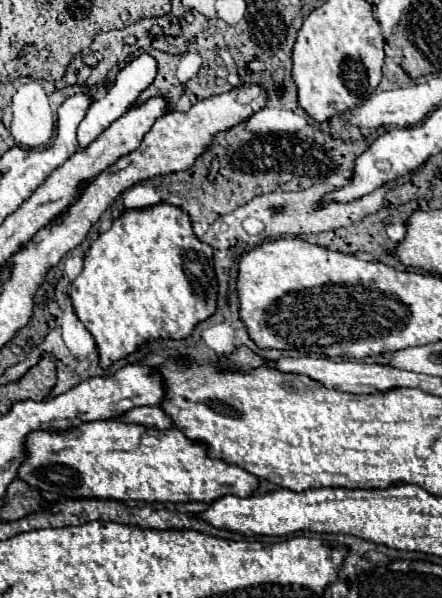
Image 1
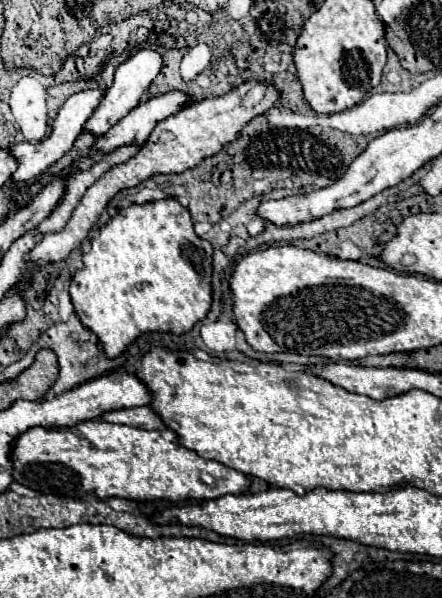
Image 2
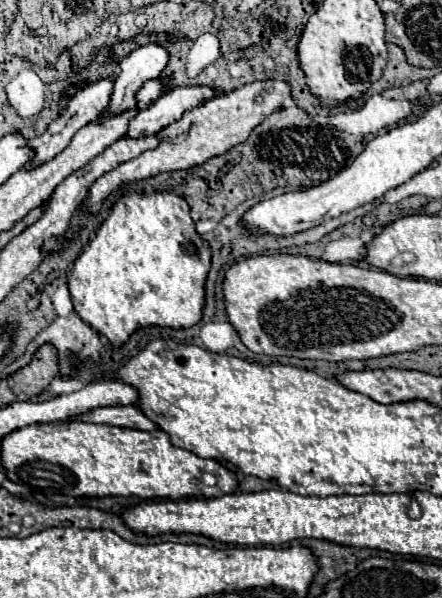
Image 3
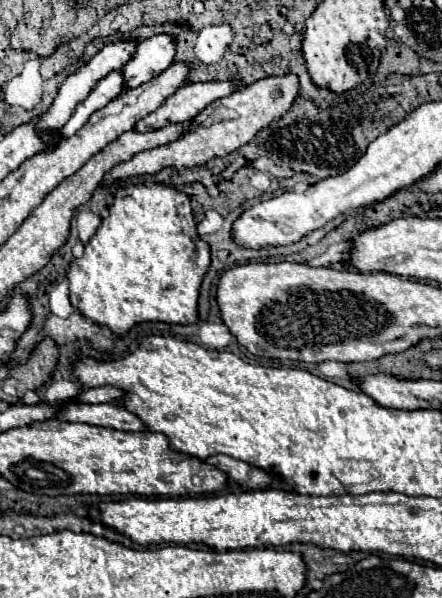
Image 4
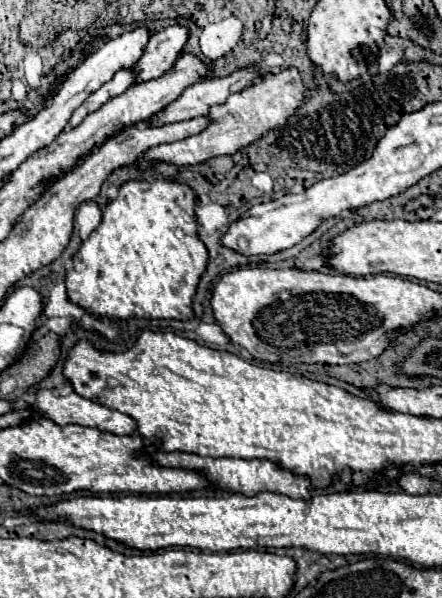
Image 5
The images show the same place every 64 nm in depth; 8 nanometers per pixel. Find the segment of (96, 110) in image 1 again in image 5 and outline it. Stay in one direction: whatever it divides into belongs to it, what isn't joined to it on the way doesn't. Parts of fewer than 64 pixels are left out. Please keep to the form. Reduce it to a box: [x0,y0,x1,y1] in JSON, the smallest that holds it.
[134,24,190,82]

